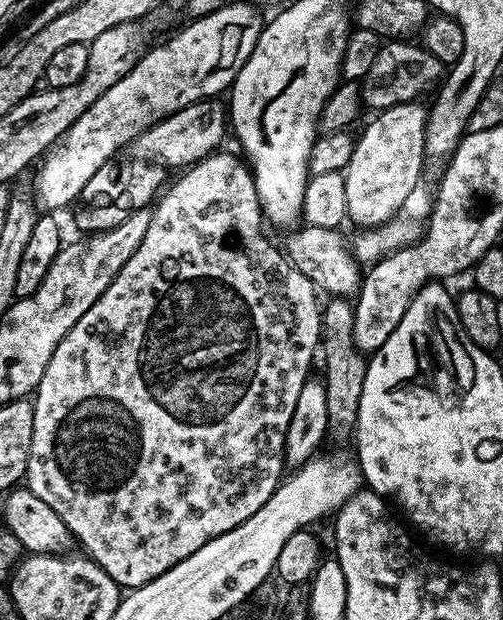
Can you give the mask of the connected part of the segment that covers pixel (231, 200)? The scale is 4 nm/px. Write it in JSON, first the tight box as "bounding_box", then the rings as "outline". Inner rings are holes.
{"bounding_box":[25,151,322,591],"outline":[[[214,151],[201,161],[189,166],[184,172],[181,172],[184,174],[177,179],[175,185],[171,184],[157,200],[156,206],[158,205],[158,207],[153,208],[148,232],[144,235],[144,239],[140,239],[140,247],[136,247],[136,251],[132,251],[132,259],[128,259],[128,263],[124,263],[124,267],[120,267],[116,279],[112,279],[112,283],[108,283],[108,291],[104,291],[104,295],[100,295],[100,299],[96,299],[96,303],[92,303],[92,307],[88,307],[88,311],[84,311],[84,315],[80,315],[80,319],[76,319],[76,327],[72,327],[72,331],[68,331],[68,335],[64,335],[64,339],[60,339],[56,351],[52,351],[52,359],[48,359],[48,367],[44,367],[44,379],[40,379],[37,389],[32,394],[34,407],[32,445],[28,451],[25,484],[36,495],[40,495],[40,499],[44,499],[44,503],[48,503],[48,507],[52,507],[52,511],[56,511],[60,515],[60,519],[64,519],[75,542],[86,548],[83,549],[85,556],[91,557],[96,564],[104,567],[104,571],[108,571],[108,575],[112,575],[114,582],[126,591],[138,589],[144,583],[152,583],[152,579],[156,579],[156,575],[164,575],[164,571],[176,567],[176,563],[180,563],[180,559],[188,559],[188,555],[192,555],[192,551],[200,551],[200,547],[204,547],[204,543],[208,543],[208,539],[216,539],[216,535],[224,535],[224,531],[232,531],[232,527],[240,527],[240,523],[244,523],[244,519],[252,519],[252,515],[256,515],[256,511],[260,511],[260,507],[264,507],[264,503],[268,503],[268,499],[277,494],[279,484],[284,477],[282,469],[284,470],[284,443],[288,435],[288,423],[292,423],[292,411],[296,408],[296,399],[300,399],[300,387],[304,387],[307,377],[311,376],[310,364],[316,361],[316,354],[320,349],[322,311],[320,300],[318,301],[319,290],[291,263],[289,257],[279,246],[277,249],[262,234],[264,218],[260,199],[256,195],[254,175],[250,172],[249,164],[241,156],[233,157],[230,153],[222,152]]]}

